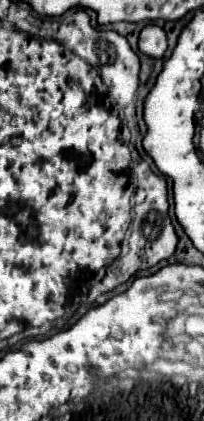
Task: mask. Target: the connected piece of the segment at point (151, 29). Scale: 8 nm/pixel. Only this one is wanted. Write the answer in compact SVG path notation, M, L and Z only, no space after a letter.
M156 24L144 26L142 32L140 32L138 46L140 46L140 52L144 52L144 54L148 54L152 58L162 58L166 48L168 48L166 32L160 26L156 26Z

